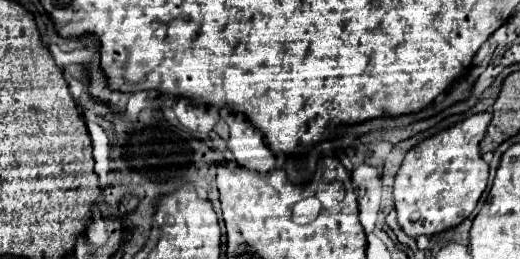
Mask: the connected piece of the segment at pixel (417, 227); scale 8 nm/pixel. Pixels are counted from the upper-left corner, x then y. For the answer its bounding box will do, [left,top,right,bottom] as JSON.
[393,112,489,238]

